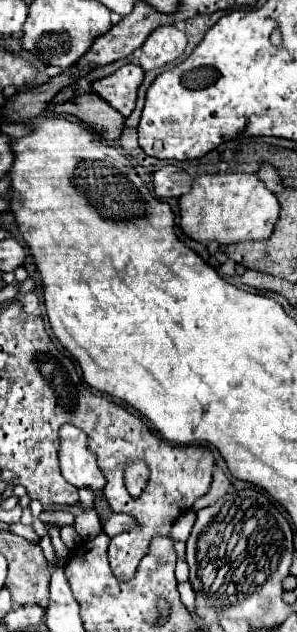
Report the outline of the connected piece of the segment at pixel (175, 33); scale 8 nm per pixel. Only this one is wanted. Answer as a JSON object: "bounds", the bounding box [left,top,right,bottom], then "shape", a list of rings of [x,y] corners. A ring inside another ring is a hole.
{"bounds":[139,25,187,71],"shape":[[[161,25],[141,45],[139,65],[143,71],[159,69],[179,59],[185,47],[187,47],[187,37],[181,29],[177,29],[175,25]]]}

